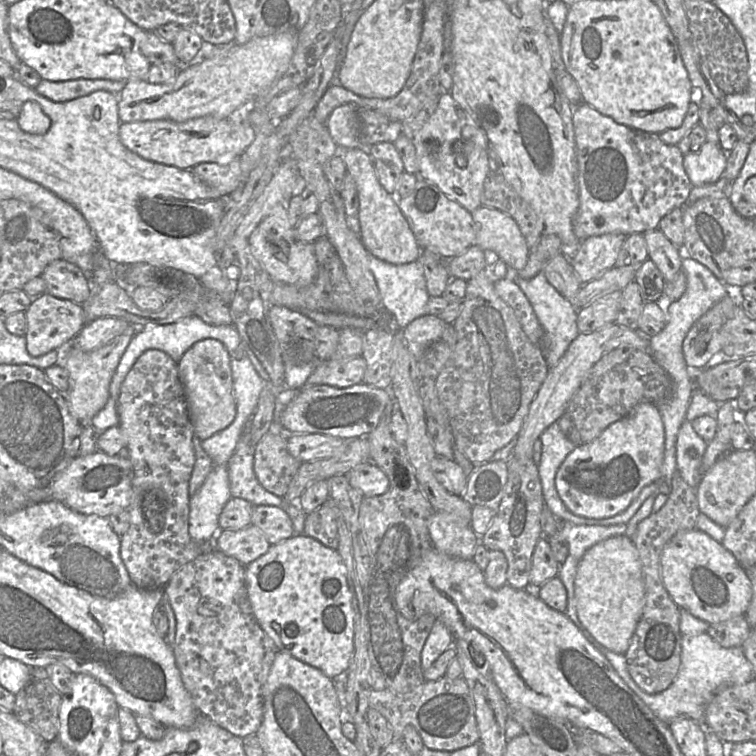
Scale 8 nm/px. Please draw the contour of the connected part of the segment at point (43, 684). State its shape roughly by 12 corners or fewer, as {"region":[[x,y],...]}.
{"region":[[39,678],[15,694],[15,717],[57,739],[63,695]]}

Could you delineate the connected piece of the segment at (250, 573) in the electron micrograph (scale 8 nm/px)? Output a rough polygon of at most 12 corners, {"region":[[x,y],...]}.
{"region":[[294,535],[245,567],[279,651],[334,680],[354,653],[335,549]]}

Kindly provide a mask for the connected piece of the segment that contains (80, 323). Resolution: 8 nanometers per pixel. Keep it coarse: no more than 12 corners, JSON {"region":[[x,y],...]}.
{"region":[[44,293],[25,311],[33,357],[63,350],[85,326],[83,305]]}

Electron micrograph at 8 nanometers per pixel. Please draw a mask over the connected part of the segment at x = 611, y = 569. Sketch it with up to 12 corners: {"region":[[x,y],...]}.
{"region":[[631,539],[587,549],[574,590],[583,630],[624,654],[645,602]]}

